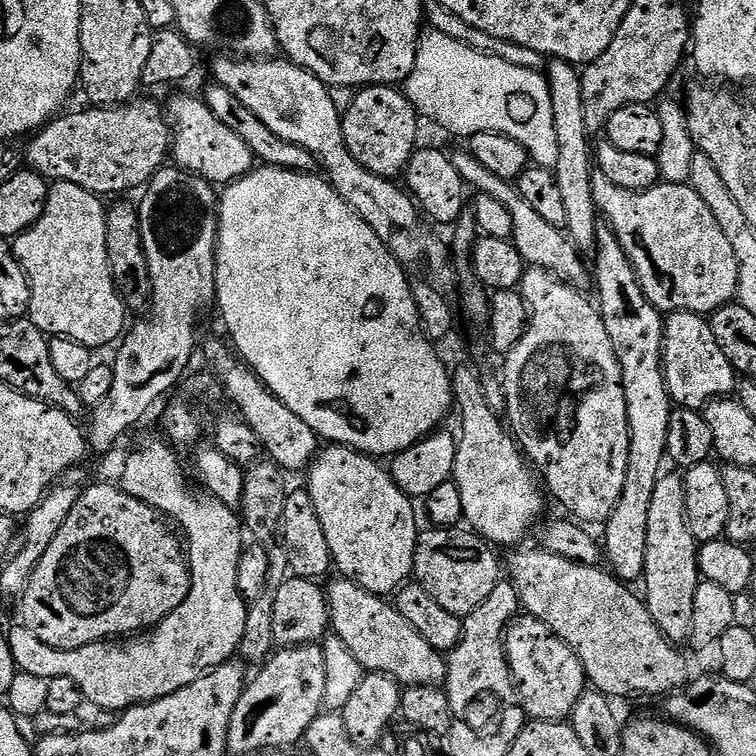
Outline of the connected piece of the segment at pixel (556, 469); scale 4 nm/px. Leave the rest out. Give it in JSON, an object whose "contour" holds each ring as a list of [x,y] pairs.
{"contour":[[[529,267],[520,279],[518,291],[528,303],[528,328],[518,346],[514,346],[502,360],[507,423],[521,453],[534,468],[536,463],[535,471],[544,475],[553,498],[569,512],[567,515],[588,526],[599,525],[608,519],[618,502],[618,489],[626,482],[628,469],[624,383],[620,380],[620,363],[614,354],[610,334],[606,334],[597,305],[593,301],[591,304],[581,289],[571,288],[546,270]]]}

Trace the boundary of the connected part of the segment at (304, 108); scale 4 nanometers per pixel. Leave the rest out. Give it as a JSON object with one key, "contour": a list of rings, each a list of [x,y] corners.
{"contour":[[[216,58],[212,64],[212,72],[215,83],[221,84],[242,106],[246,106],[252,113],[262,121],[278,138],[290,142],[294,146],[302,146],[314,154],[321,169],[325,168],[327,179],[330,181],[332,188],[340,195],[350,207],[358,213],[382,238],[382,242],[390,250],[392,257],[405,266],[411,264],[420,264],[423,260],[428,260],[428,268],[432,271],[431,279],[441,282],[448,276],[448,256],[450,252],[447,247],[444,248],[435,240],[434,237],[428,236],[426,229],[420,225],[422,221],[421,213],[418,211],[418,205],[411,195],[399,183],[393,182],[389,177],[379,176],[370,170],[366,170],[350,154],[350,150],[344,145],[344,135],[342,134],[342,112],[336,108],[332,101],[329,85],[323,84],[320,79],[312,72],[300,68],[287,58]]]}

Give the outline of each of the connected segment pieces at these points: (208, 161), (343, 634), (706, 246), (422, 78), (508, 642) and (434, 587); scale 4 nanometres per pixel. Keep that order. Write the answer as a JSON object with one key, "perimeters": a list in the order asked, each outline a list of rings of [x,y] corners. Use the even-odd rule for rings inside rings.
{"perimeters":[[[[176,96],[166,104],[166,119],[170,129],[170,156],[175,167],[183,168],[200,176],[213,186],[227,186],[233,180],[240,180],[254,167],[254,157],[250,146],[233,134],[227,126],[222,126],[214,114],[204,104],[203,99],[192,96]]],[[[336,578],[332,585],[327,586],[326,595],[331,631],[346,642],[350,654],[358,658],[361,669],[380,672],[401,686],[443,685],[444,675],[448,672],[445,657],[434,650],[434,646],[430,646],[430,642],[426,642],[426,638],[422,638],[422,634],[418,634],[385,597],[376,596],[353,580],[343,578]]],[[[603,178],[592,181],[592,197],[596,203],[597,213],[606,219],[607,227],[616,236],[626,258],[632,263],[636,278],[642,288],[642,294],[662,314],[669,312],[698,312],[711,314],[723,304],[733,303],[737,299],[738,264],[734,258],[734,248],[726,234],[722,234],[722,226],[718,226],[718,218],[710,214],[706,202],[698,198],[698,194],[689,183],[669,184],[657,182],[652,188],[641,192],[622,190],[614,186],[614,182]]],[[[428,30],[428,31],[425,31],[425,32],[424,32],[424,33],[423,33],[423,36],[422,36],[422,39],[421,39],[421,41],[420,41],[420,43],[419,43],[419,44],[417,44],[417,46],[416,46],[416,61],[415,61],[415,62],[414,62],[414,70],[413,70],[413,71],[412,71],[412,73],[411,73],[411,74],[409,74],[409,75],[408,75],[408,78],[407,78],[407,81],[406,81],[406,95],[407,95],[407,97],[408,97],[408,101],[409,101],[409,102],[410,102],[410,103],[411,103],[411,104],[412,104],[412,106],[413,106],[413,108],[415,108],[415,109],[416,109],[416,111],[417,111],[417,113],[419,113],[419,115],[420,115],[420,116],[421,116],[421,117],[424,117],[424,116],[429,116],[429,118],[430,118],[430,119],[432,119],[432,120],[433,120],[433,122],[434,122],[434,123],[436,123],[436,124],[441,124],[441,126],[442,126],[442,127],[444,127],[444,128],[445,128],[445,130],[446,130],[446,131],[448,131],[448,132],[457,132],[457,134],[458,134],[458,135],[460,135],[460,136],[461,136],[461,138],[467,138],[467,137],[469,137],[469,136],[473,136],[473,134],[474,134],[474,133],[475,133],[475,132],[501,132],[501,133],[502,133],[502,134],[506,134],[506,135],[507,135],[507,136],[509,136],[509,137],[510,137],[510,138],[514,138],[514,142],[518,142],[518,143],[519,143],[519,144],[521,144],[521,146],[522,146],[522,147],[523,147],[523,148],[525,148],[525,149],[526,149],[526,150],[527,150],[527,151],[528,151],[528,155],[529,155],[529,157],[530,157],[530,160],[531,160],[531,163],[532,163],[532,164],[533,164],[533,165],[535,165],[535,167],[538,167],[538,168],[550,168],[550,169],[555,169],[555,166],[556,166],[556,163],[557,163],[557,162],[558,162],[558,146],[557,146],[557,145],[556,145],[556,139],[555,139],[555,138],[554,138],[554,112],[553,112],[553,110],[552,110],[552,107],[551,107],[551,106],[550,106],[550,94],[549,94],[549,93],[548,93],[548,81],[547,81],[547,79],[545,79],[545,77],[544,77],[544,76],[543,76],[543,75],[541,75],[541,73],[540,73],[540,72],[539,72],[539,71],[536,71],[536,70],[533,70],[533,69],[530,69],[530,68],[523,68],[523,67],[522,67],[522,66],[520,66],[520,65],[512,65],[512,64],[511,64],[511,63],[510,63],[510,62],[508,62],[508,61],[506,61],[506,60],[500,60],[500,61],[499,61],[499,62],[496,62],[496,63],[494,63],[494,60],[493,60],[493,57],[492,57],[492,56],[490,56],[490,55],[485,55],[485,54],[484,54],[484,53],[483,53],[483,52],[480,52],[480,51],[479,51],[479,50],[478,50],[478,49],[474,49],[474,48],[472,48],[472,47],[471,47],[471,46],[469,46],[469,45],[468,45],[468,44],[463,44],[463,43],[462,43],[462,41],[458,41],[458,40],[455,40],[455,39],[454,39],[454,38],[452,38],[452,37],[447,37],[447,36],[446,36],[446,34],[444,34],[444,33],[440,33],[440,32],[436,32],[436,31],[433,31],[433,30]],[[467,100],[473,100],[473,102],[474,102],[474,103],[476,103],[476,112],[477,112],[477,114],[478,114],[478,115],[480,115],[480,116],[484,116],[484,115],[486,115],[486,114],[487,114],[487,112],[493,112],[493,116],[484,116],[484,117],[480,117],[480,116],[476,116],[476,117],[474,117],[474,118],[473,118],[473,120],[472,120],[472,121],[468,121],[468,120],[467,120],[467,118],[466,118],[466,117],[464,117],[464,103],[466,103],[466,102],[467,102]]],[[[524,614],[513,620],[504,634],[504,659],[508,662],[512,682],[516,685],[516,696],[520,700],[520,705],[524,707],[525,717],[529,721],[551,720],[553,722],[564,722],[569,719],[579,696],[586,691],[586,679],[582,662],[579,661],[574,650],[566,642],[552,635],[552,632],[542,621]]],[[[433,527],[428,531],[432,532],[421,531],[416,537],[416,549],[412,563],[415,583],[424,588],[426,594],[430,594],[430,598],[434,598],[434,602],[438,602],[438,606],[442,606],[442,610],[461,618],[469,616],[474,609],[482,606],[482,602],[486,602],[490,590],[494,590],[494,586],[500,583],[502,562],[501,560],[499,562],[495,554],[492,553],[495,551],[471,530],[460,532],[461,530],[456,528]]]]}

